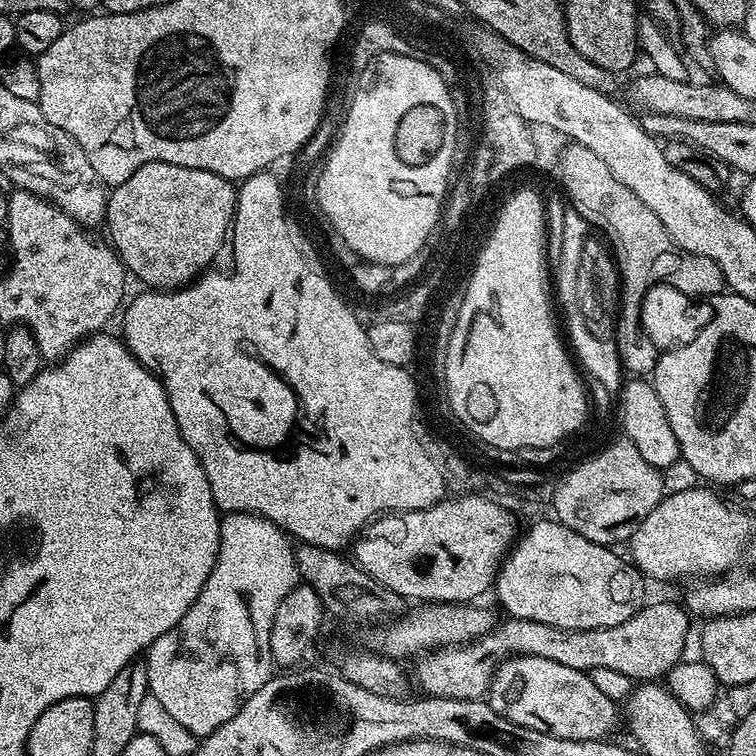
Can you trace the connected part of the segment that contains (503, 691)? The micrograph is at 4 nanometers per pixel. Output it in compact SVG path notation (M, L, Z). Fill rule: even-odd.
M512 656L496 668L486 693L491 709L507 721L571 741L609 737L620 719L617 703L593 684L589 673L538 656Z

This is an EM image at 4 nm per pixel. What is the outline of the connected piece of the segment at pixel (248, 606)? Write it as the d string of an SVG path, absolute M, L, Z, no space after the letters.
M230 512L221 519L220 522L220 549L218 550L218 558L214 562L214 570L210 570L210 578L206 578L206 586L202 586L202 594L198 594L198 598L194 602L194 606L190 606L190 610L186 610L186 618L182 618L182 622L174 630L170 630L166 634L162 634L162 638L158 638L151 646L149 646L147 655L151 656L256 656L254 660L151 660L147 659L147 680L149 693L154 694L158 701L166 707L166 711L182 724L190 734L197 738L203 738L210 735L223 722L228 722L248 700L250 694L254 694L255 690L261 688L272 676L264 672L264 664L273 664L272 655L270 654L270 630L274 626L274 614L278 610L278 605L282 603L282 598L286 598L286 594L290 594L290 590L295 588L298 583L298 573L296 570L296 553L294 544L291 539L283 532L274 522L270 522L266 518L256 515L255 512Z

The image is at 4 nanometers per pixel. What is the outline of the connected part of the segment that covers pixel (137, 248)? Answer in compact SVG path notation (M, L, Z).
M146 162L146 166L138 166L138 170L134 170L134 174L130 174L130 178L126 178L126 182L115 185L108 192L108 209L104 215L106 221L106 229L108 228L107 239L110 241L116 253L119 254L120 260L124 263L125 269L129 273L132 272L138 279L152 290L171 290L181 287L201 275L209 267L208 264L220 252L220 247L225 247L226 241L230 236L232 227L232 218L236 215L236 193L237 185L233 181L222 178L218 174L214 174L210 170L198 170L197 168L187 168L186 166L174 166L170 162Z

